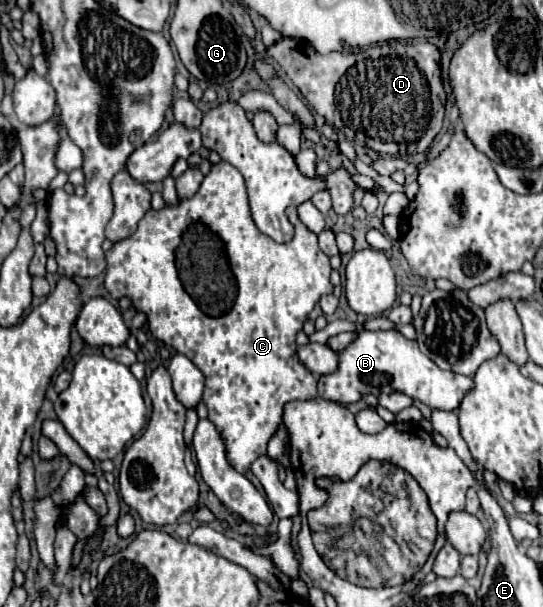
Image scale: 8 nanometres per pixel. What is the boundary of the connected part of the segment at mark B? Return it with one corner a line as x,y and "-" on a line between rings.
363,331
353,343
349,343
341,353
337,353
339,365
331,375
319,377
319,397
351,405
359,399
371,395
389,395
393,391
405,393
411,399
419,399
431,409
455,411
463,395
473,387
473,379
457,375
453,371
439,369
427,355
423,355
415,341
405,339
399,331

